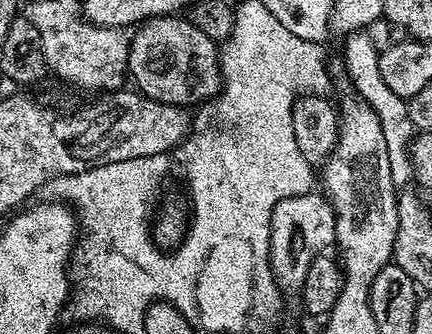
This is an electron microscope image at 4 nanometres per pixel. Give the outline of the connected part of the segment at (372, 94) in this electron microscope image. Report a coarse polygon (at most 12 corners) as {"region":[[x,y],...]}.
{"region":[[346,37],[345,62],[356,95],[384,123],[388,175],[412,179],[415,129],[408,103],[379,73],[378,45]]}

